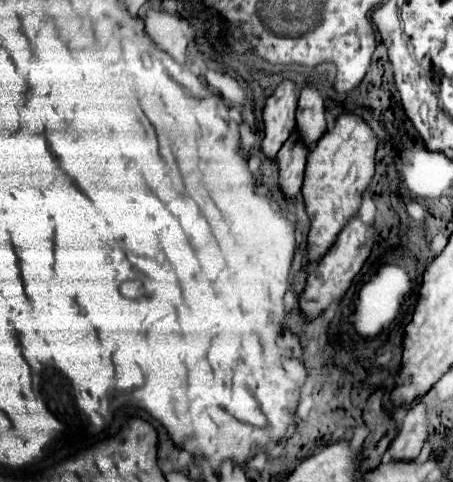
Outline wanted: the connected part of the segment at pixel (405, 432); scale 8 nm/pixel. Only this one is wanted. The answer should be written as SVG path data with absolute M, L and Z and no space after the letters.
M418 401L410 407L396 439L390 445L394 459L416 459L428 437L428 407Z

